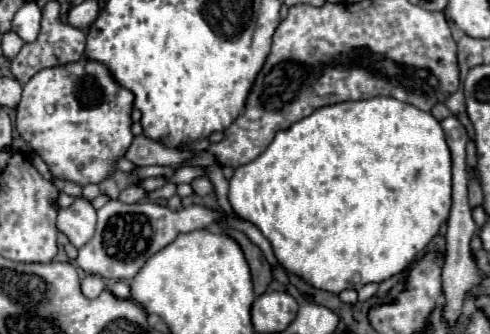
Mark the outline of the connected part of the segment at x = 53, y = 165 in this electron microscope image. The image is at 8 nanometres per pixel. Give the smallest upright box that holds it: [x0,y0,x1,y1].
[16,56,134,186]

